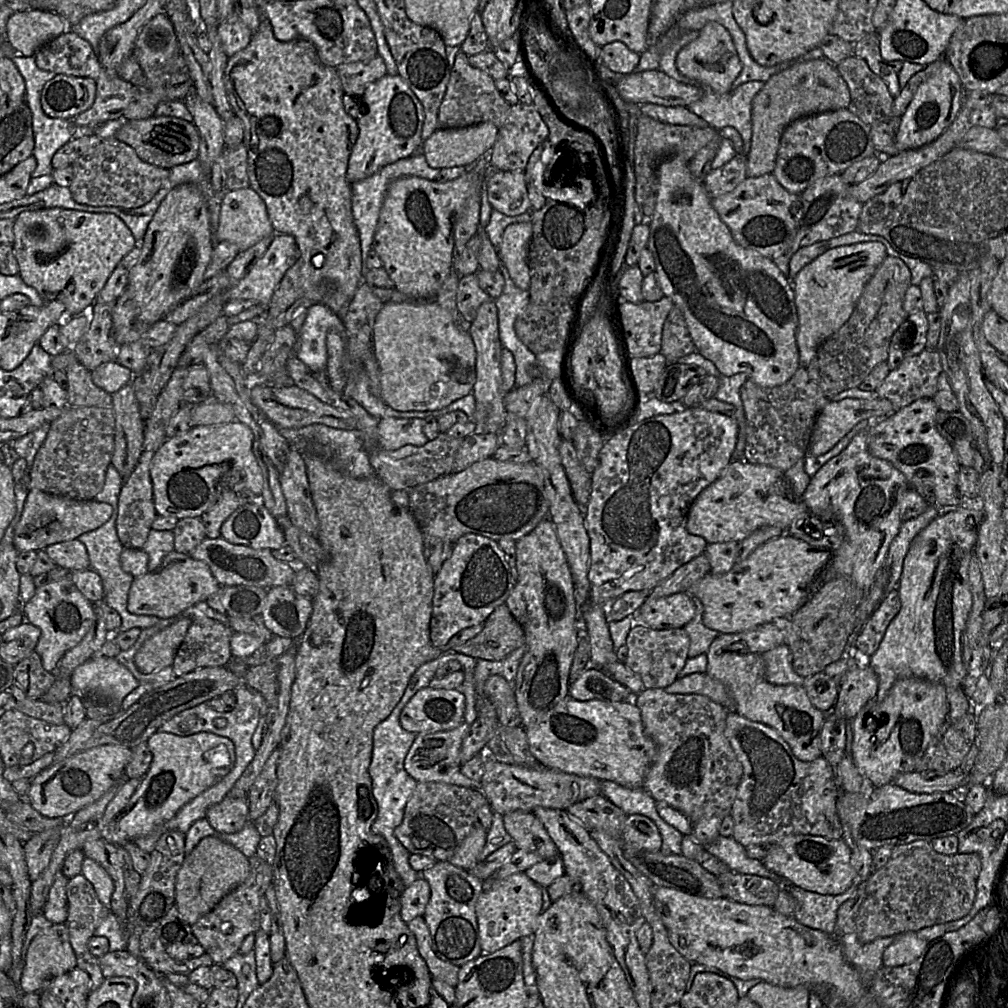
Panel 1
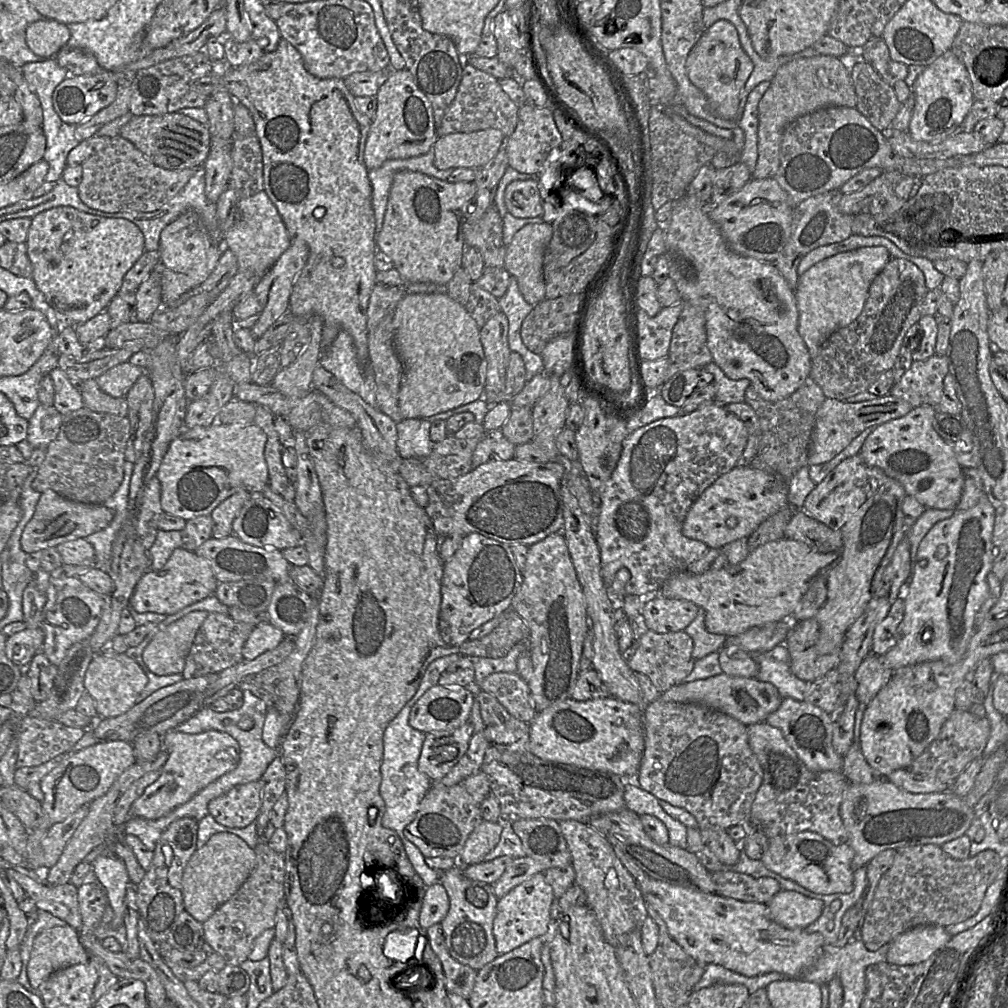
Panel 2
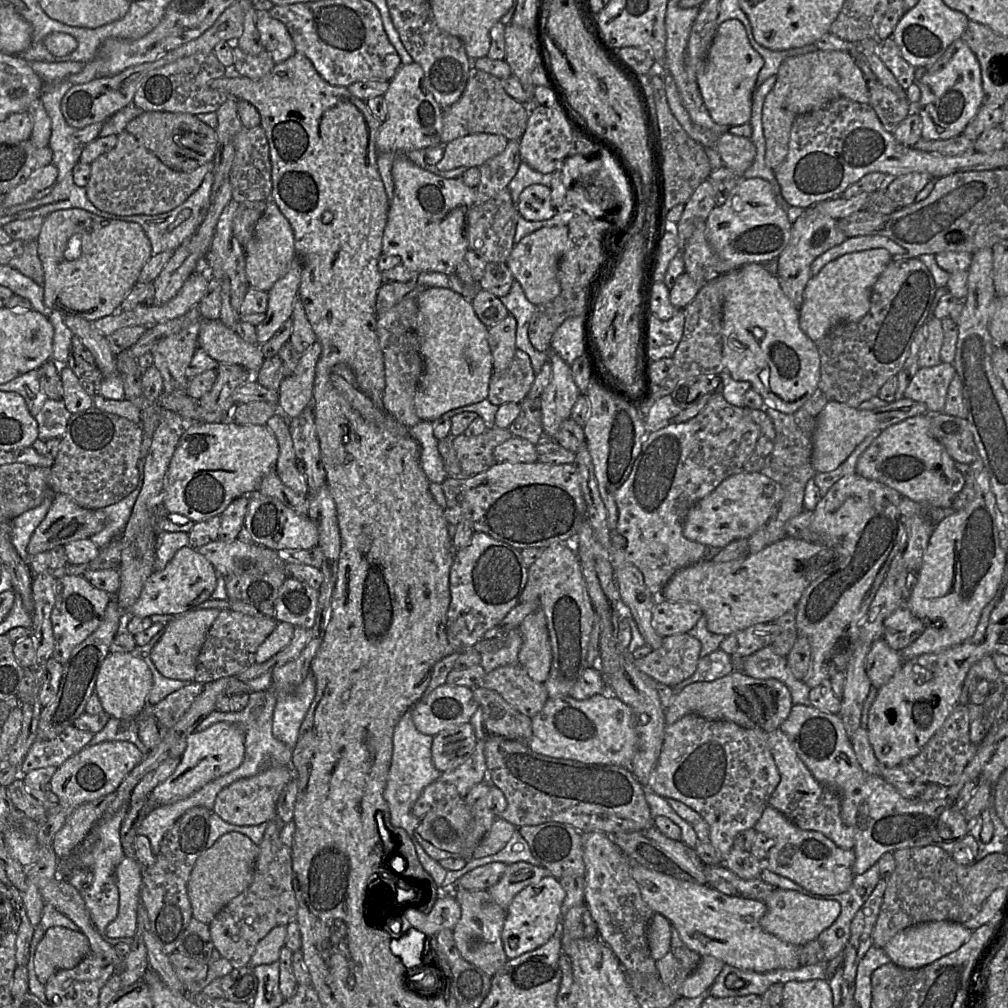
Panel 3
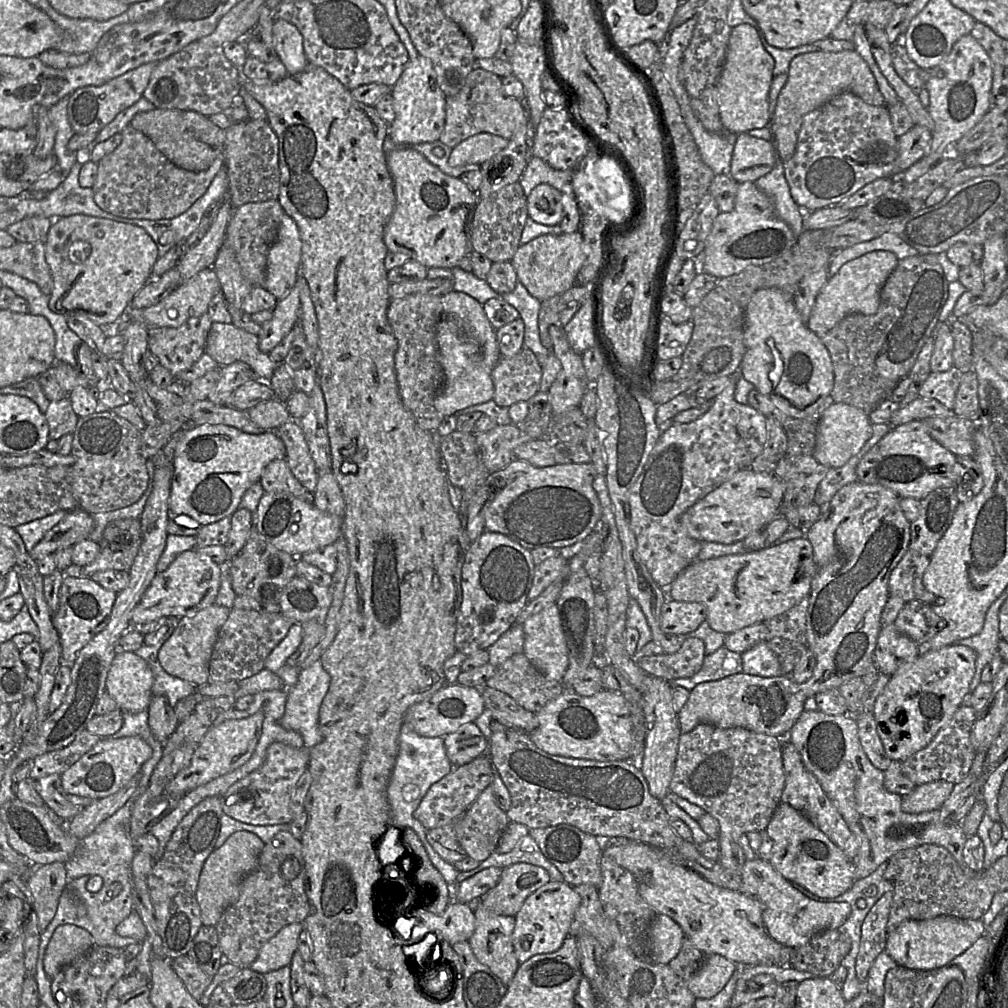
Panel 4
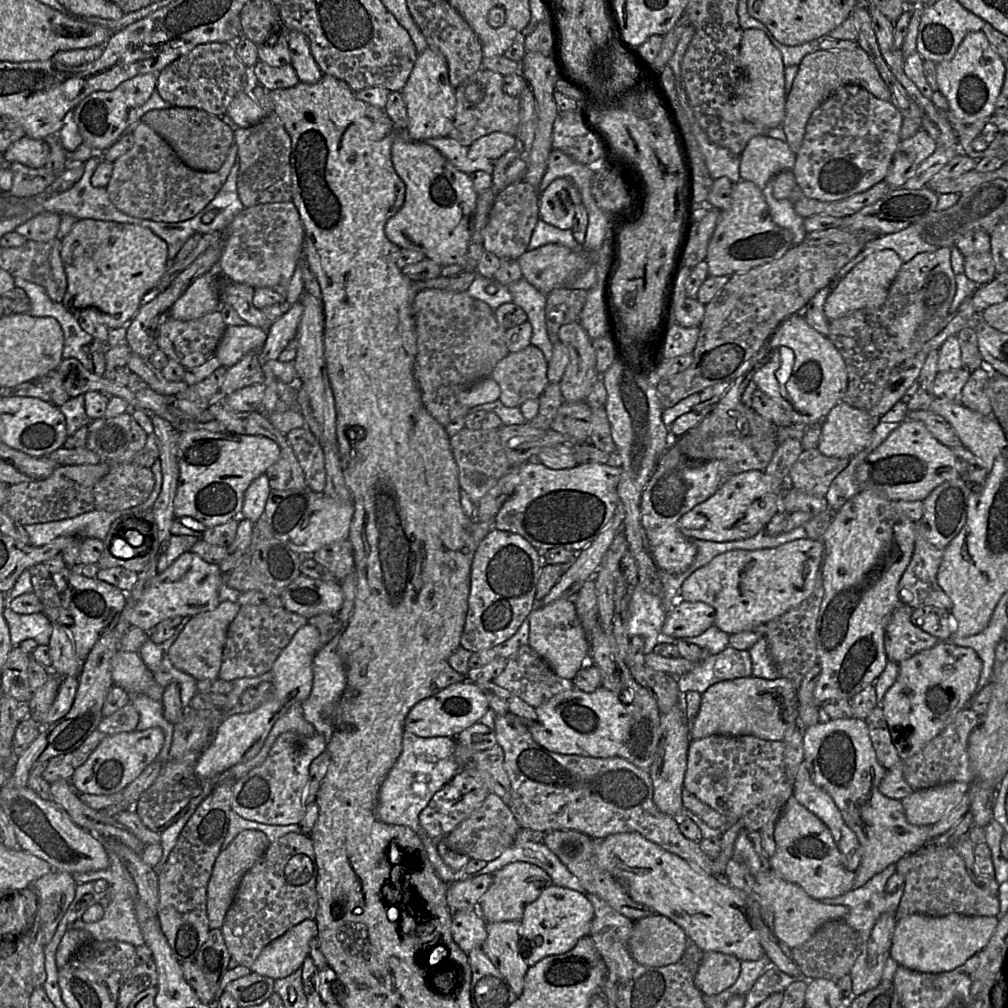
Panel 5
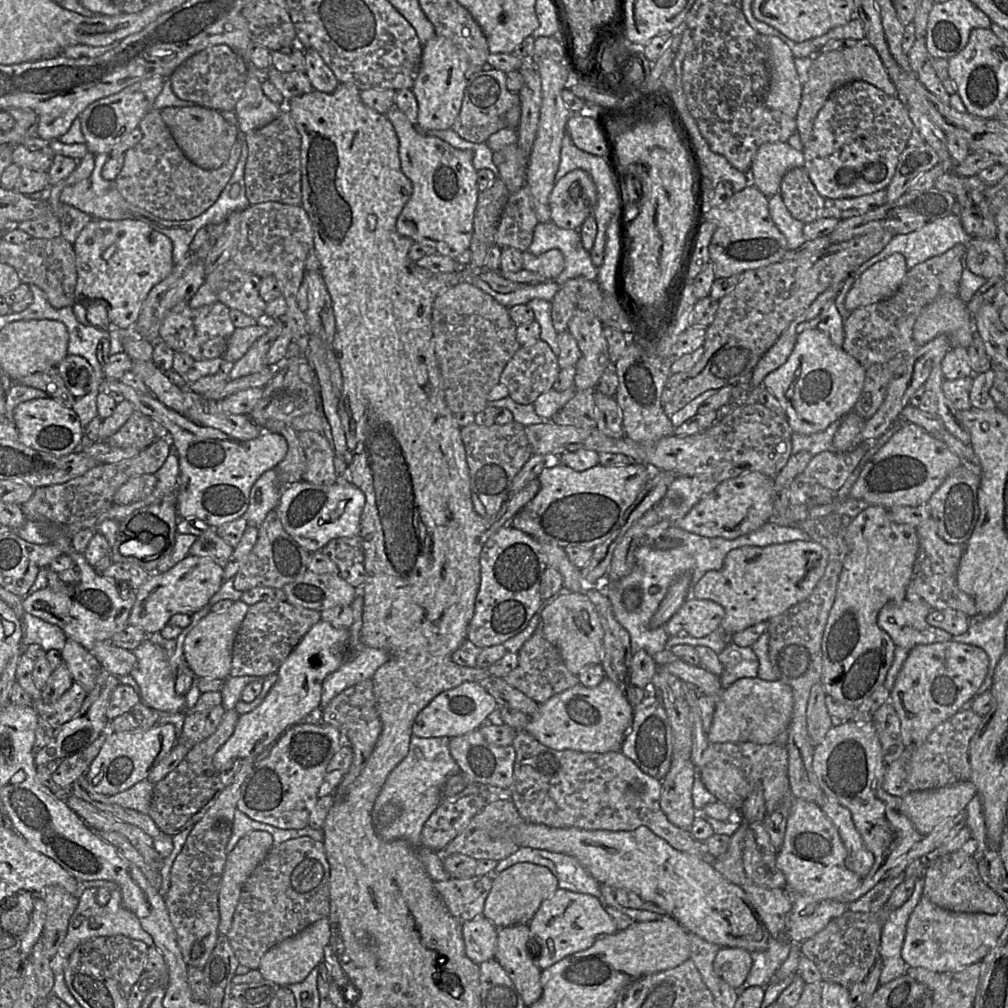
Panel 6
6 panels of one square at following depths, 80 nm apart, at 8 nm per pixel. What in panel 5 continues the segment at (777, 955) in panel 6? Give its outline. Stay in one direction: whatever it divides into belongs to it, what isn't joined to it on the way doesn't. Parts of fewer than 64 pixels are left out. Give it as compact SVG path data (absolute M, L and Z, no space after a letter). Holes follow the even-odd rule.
M765 954L757 961L742 961L737 981L727 990L718 994L717 997L727 1003L736 995L745 995L753 988L757 980L773 967L775 967L774 964Z

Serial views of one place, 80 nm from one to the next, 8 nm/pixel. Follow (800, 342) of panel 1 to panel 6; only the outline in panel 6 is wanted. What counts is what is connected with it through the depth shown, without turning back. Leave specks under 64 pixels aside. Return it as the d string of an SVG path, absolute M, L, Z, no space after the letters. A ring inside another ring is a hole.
M893 253L861 273L845 297L845 308L849 311L893 296L901 286L907 273L905 258Z

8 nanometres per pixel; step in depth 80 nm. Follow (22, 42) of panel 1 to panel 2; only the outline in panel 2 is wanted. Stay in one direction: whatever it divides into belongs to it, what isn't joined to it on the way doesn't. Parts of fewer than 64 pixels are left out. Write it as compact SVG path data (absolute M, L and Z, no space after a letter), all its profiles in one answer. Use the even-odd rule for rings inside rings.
M42 19L26 29L26 42L36 55L50 58L61 51L71 38L68 27L54 19Z

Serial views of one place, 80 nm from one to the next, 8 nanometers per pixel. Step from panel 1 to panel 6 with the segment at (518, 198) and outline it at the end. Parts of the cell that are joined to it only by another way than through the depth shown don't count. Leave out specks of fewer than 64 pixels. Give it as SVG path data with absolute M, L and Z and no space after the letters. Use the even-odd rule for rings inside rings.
M578 169L556 181L549 196L551 221L564 229L578 230L592 214L597 189L591 176Z

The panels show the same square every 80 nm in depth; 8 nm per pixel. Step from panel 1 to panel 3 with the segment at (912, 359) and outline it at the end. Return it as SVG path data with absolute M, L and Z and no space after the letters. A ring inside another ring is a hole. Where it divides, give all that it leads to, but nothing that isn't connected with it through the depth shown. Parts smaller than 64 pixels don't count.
M951 363L920 367L903 392L904 398L924 403L929 413L943 412L947 391L956 372Z

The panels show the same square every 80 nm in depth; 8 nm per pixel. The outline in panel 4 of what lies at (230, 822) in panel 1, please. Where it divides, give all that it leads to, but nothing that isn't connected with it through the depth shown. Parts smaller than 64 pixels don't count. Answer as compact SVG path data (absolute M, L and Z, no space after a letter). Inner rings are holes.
M274 742L267 749L263 764L244 778L232 784L221 796L222 809L228 816L253 825L291 823L290 804L299 778L307 770L309 748L296 748L283 742Z

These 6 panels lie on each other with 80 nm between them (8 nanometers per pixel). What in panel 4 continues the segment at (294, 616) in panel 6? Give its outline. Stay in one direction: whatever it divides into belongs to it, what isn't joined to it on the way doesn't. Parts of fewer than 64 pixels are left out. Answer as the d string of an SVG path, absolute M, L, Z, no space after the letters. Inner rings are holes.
M231 609L229 617L218 633L209 662L208 683L241 680L259 673L271 651L296 624L280 613L262 610Z

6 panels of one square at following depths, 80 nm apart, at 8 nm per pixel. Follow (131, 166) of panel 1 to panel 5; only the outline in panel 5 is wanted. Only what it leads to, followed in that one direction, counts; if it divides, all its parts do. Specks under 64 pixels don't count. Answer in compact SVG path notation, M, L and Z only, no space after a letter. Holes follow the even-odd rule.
M141 120L130 124L126 131L133 133L133 145L113 161L113 173L106 190L113 205L133 217L158 222L180 222L195 217L215 198L237 159L238 147L233 143L225 162L217 171L194 170Z

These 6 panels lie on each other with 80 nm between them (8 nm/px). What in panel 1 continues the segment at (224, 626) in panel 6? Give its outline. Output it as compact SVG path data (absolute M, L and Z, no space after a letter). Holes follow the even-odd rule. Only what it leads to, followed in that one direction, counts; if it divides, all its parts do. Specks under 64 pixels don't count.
M183 618L148 639L135 655L134 661L138 671L159 672L167 666L172 666L191 624L191 618Z

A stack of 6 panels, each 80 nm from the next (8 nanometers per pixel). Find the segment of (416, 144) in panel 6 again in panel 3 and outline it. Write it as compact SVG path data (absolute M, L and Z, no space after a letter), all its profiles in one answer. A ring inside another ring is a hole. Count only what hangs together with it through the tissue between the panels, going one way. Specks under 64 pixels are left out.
M398 155L393 161L393 198L388 210L387 223L382 237L382 254L401 258L401 264L419 274L438 272L448 276L455 273L456 267L468 251L466 237L466 217L474 206L475 189L465 185L459 179L446 179L422 169L405 155Z

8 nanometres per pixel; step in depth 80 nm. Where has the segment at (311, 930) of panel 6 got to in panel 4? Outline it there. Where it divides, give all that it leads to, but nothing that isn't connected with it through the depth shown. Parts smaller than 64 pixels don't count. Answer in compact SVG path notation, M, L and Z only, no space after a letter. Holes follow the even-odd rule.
M302 922L289 924L282 928L260 949L255 961L249 968L260 974L266 974L290 966L297 951L298 939L304 931Z

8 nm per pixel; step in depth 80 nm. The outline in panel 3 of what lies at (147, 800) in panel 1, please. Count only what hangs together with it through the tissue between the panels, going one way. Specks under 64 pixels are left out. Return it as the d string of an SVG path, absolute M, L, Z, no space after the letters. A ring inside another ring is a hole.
M219 722L203 731L195 731L187 738L187 747L180 757L180 763L165 781L149 794L156 805L165 805L183 799L210 781L238 768L245 755L245 731L235 723Z

